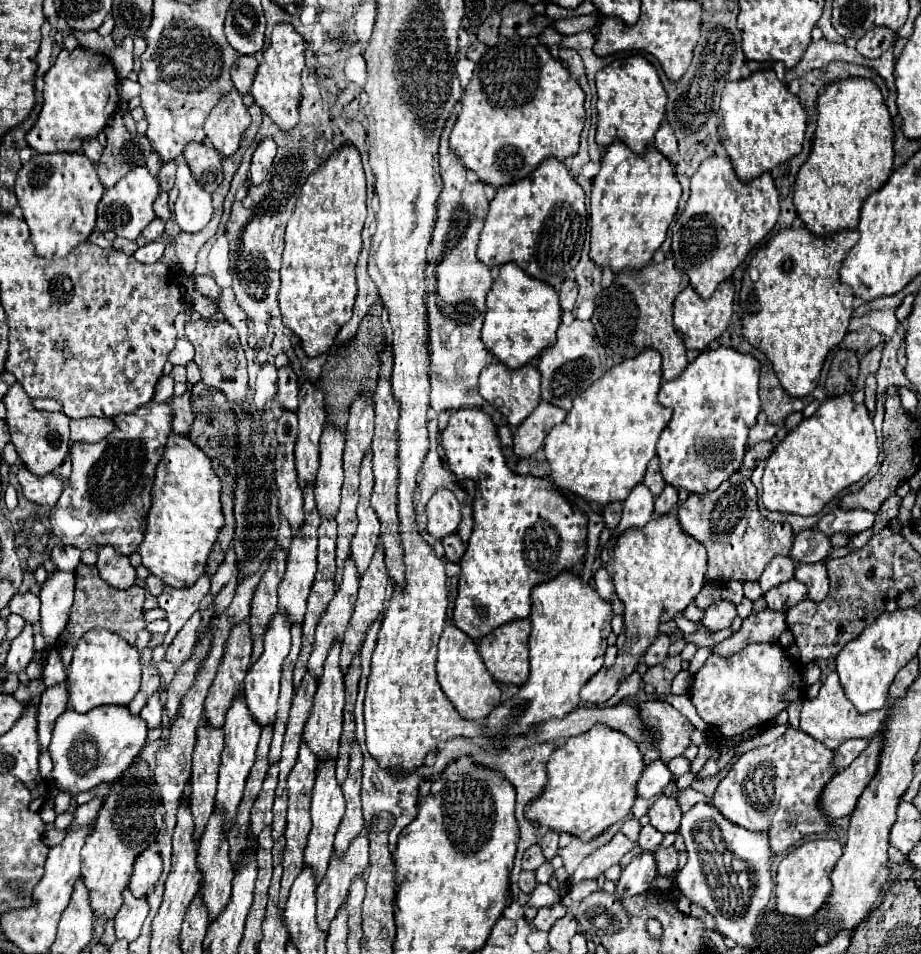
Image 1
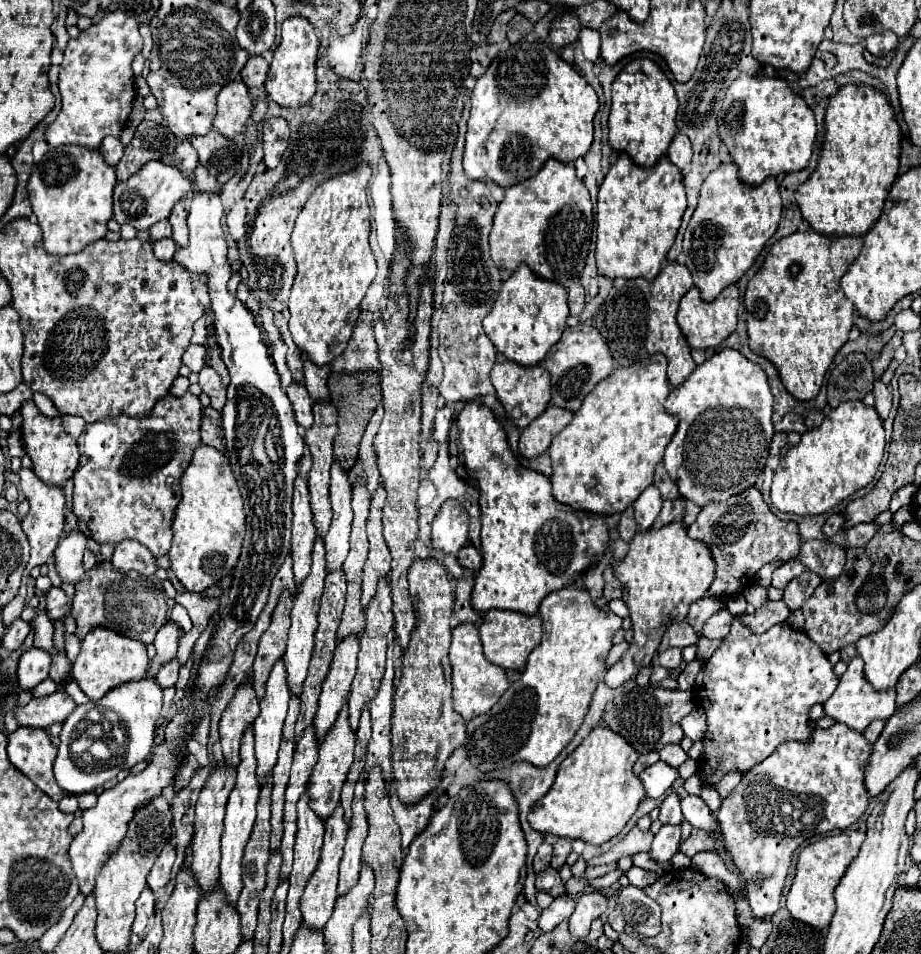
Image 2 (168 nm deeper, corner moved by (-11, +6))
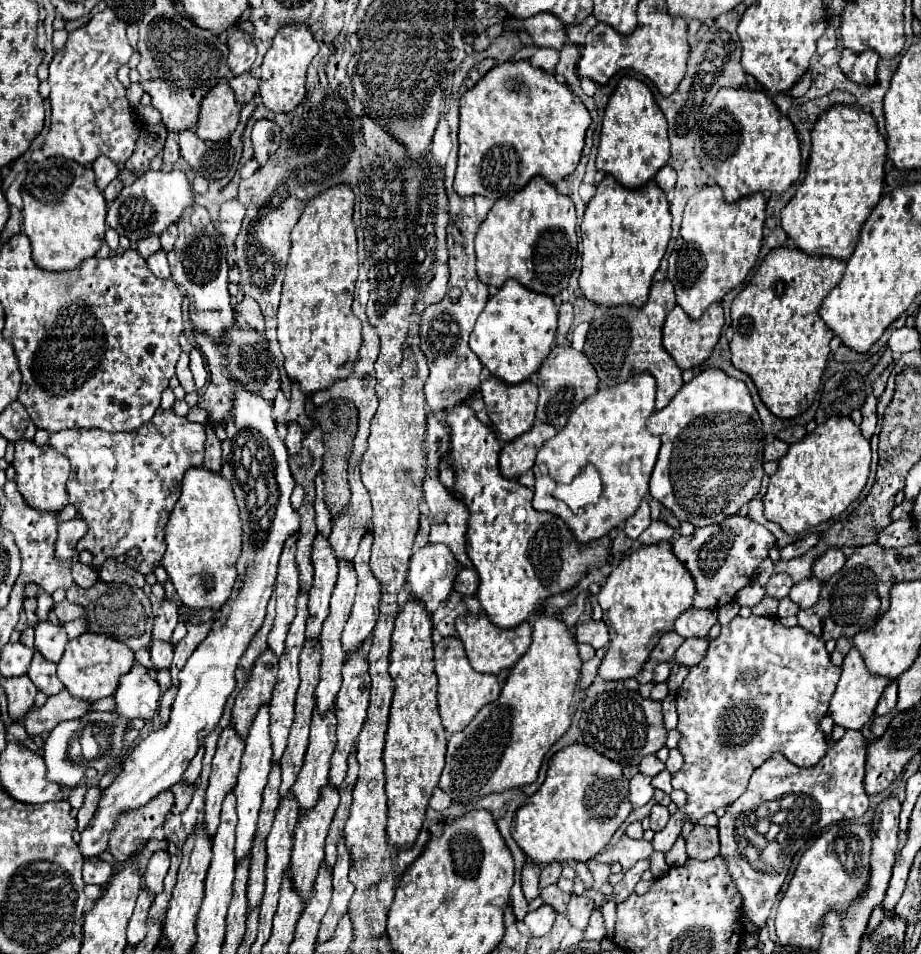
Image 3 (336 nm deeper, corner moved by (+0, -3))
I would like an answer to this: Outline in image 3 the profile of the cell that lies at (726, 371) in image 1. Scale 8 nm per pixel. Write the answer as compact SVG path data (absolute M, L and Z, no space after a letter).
M706 369L690 383L684 383L664 409L654 411L648 417L646 427L662 441L650 479L650 497L660 501L680 521L688 521L694 527L712 525L736 515L742 505L758 495L764 477L764 431L744 381L732 379L720 369Z

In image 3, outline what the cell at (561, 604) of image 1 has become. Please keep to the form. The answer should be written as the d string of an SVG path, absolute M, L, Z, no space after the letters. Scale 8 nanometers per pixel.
M546 613L538 615L532 631L532 643L528 651L514 665L500 697L494 703L486 705L464 731L454 733L450 737L446 767L442 771L438 787L446 791L454 803L470 803L492 793L502 793L506 789L520 789L524 785L534 783L544 755L568 731L572 723L580 669L582 669L582 661L578 657L578 643L572 639L570 629L558 617L548 617Z

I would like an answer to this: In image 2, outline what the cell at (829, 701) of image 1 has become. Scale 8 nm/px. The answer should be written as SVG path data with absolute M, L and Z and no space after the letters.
M855 656L849 666L847 672L841 676L837 690L831 694L831 698L823 704L825 708L825 716L833 718L835 722L847 724L849 728L855 728L857 732L863 732L873 720L887 720L889 716L893 716L893 712L897 710L895 704L895 690L873 690L871 684L863 678L863 660L859 656Z

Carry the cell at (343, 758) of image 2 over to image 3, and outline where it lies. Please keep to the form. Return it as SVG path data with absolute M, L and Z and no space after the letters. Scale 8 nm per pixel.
M326 785L320 793L318 805L312 811L306 811L306 817L300 817L300 821L294 829L294 851L292 851L290 873L292 873L292 879L296 881L296 889L300 889L304 905L308 903L308 897L312 895L312 885L316 881L316 873L324 861L324 839L326 839L328 827L334 819L336 807L338 807L338 791L330 785Z

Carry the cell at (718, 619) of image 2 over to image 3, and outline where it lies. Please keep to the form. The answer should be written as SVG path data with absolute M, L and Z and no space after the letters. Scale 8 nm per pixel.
M702 637L702 639L686 639L678 647L678 651L674 653L672 661L680 663L684 667L694 667L694 665L698 665L698 661L704 659L706 649L708 649L708 639L706 637Z

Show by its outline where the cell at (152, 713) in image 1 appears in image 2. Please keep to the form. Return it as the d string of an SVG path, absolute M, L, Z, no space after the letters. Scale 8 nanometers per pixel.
M171 660L169 664L165 664L161 670L159 670L159 674L157 674L157 684L159 684L159 688L171 688L171 686L175 686L175 682L177 682L177 672L179 672L179 662L177 660Z

